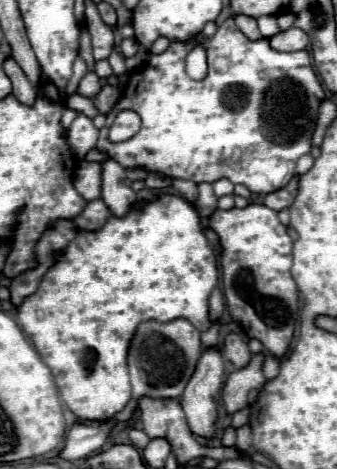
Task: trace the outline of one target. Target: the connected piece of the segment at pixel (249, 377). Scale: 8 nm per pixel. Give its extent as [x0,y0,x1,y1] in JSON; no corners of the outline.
[222,352,266,414]

